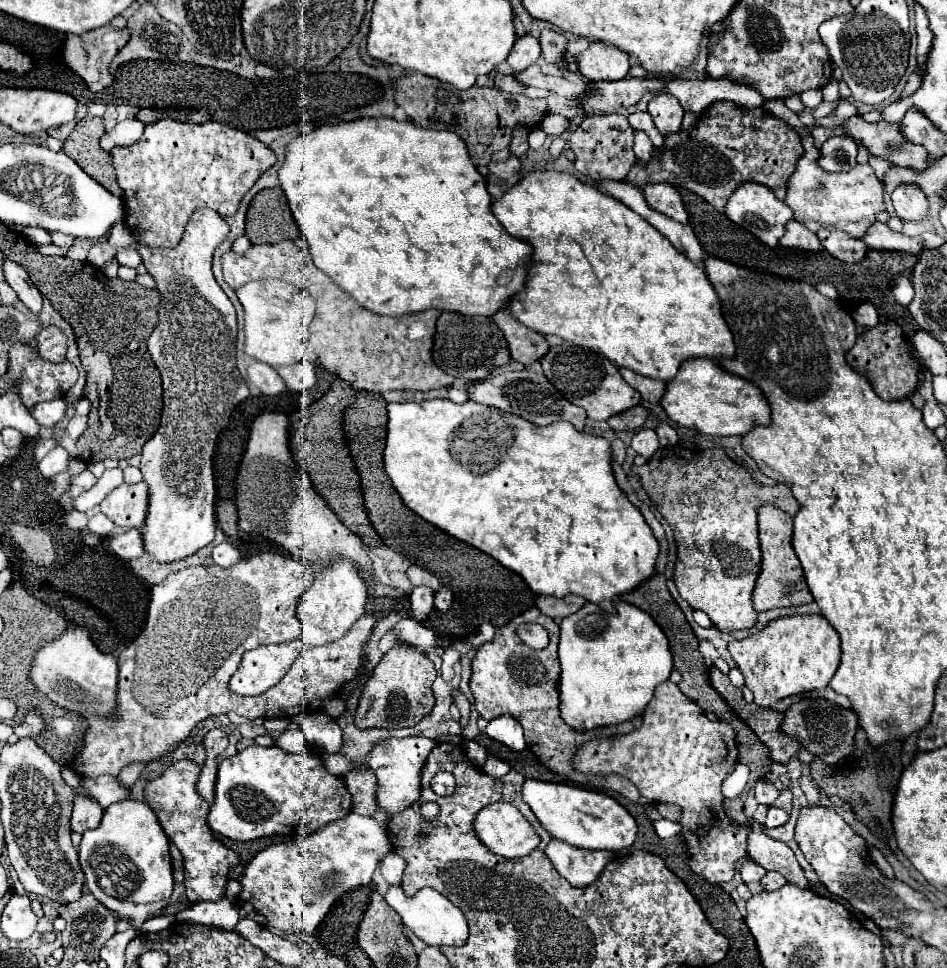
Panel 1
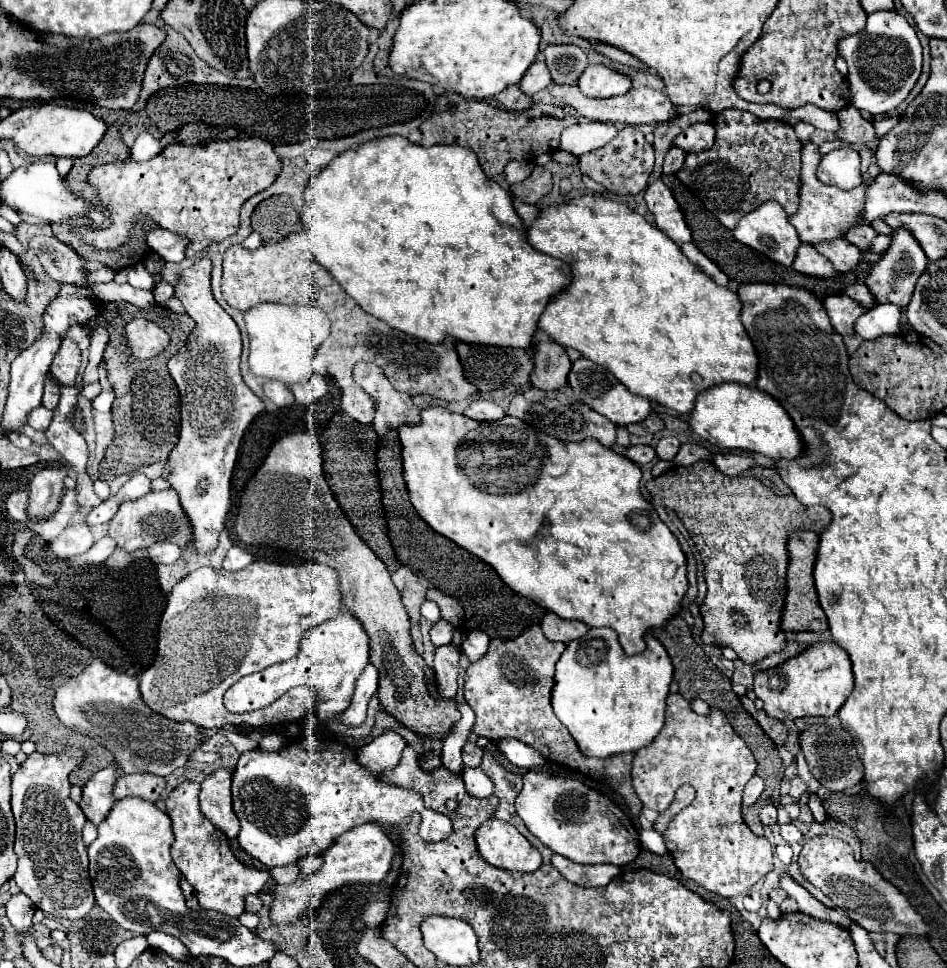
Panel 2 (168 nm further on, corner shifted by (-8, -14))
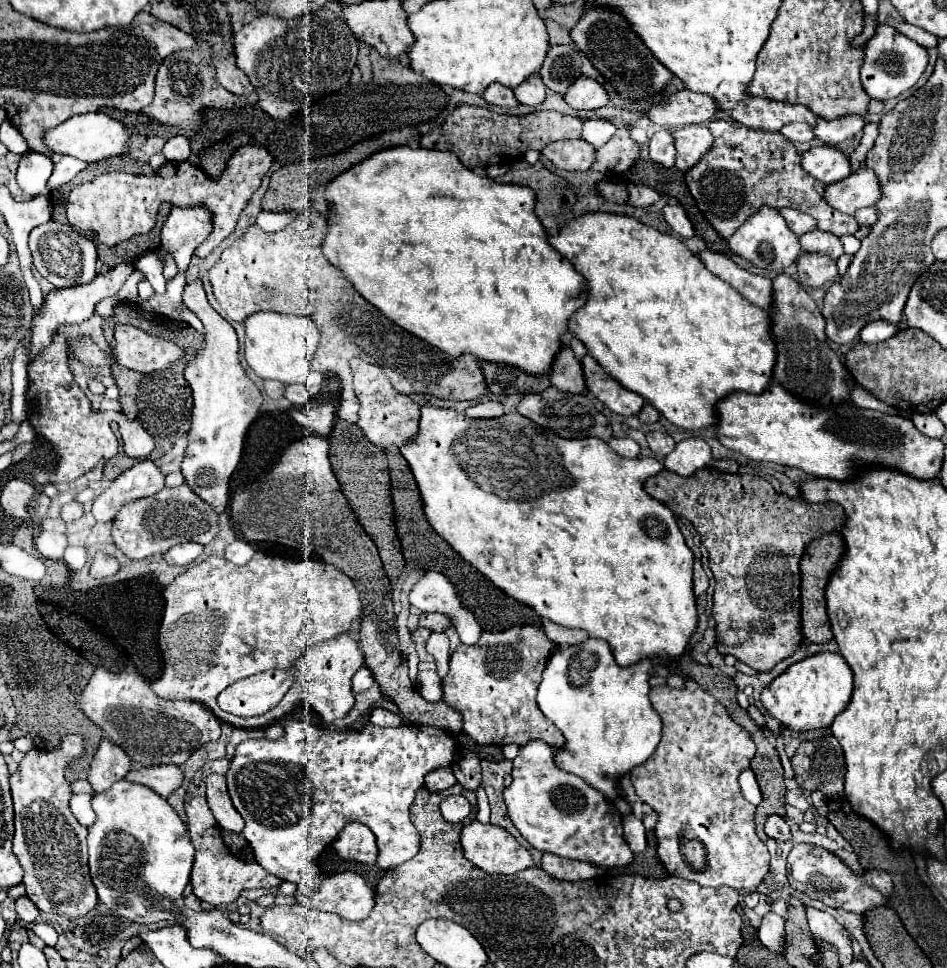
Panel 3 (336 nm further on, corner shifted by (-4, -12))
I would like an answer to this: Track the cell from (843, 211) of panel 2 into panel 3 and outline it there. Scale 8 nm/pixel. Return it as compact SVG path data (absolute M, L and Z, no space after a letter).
M782 210L780 214L784 216L784 220L788 222L790 230L796 236L802 236L802 234L806 234L806 232L810 232L810 230L816 228L816 220L812 216L808 216L808 214L798 212L798 210Z

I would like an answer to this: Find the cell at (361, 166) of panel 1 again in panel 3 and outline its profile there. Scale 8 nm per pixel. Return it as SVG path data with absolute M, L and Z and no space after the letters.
M392 146L380 152L374 152L366 160L354 164L352 168L338 174L326 188L328 200L328 232L322 244L326 260L340 268L344 276L352 282L358 294L376 306L386 318L390 318L400 328L410 334L426 340L428 344L444 350L446 354L458 358L458 354L472 354L488 362L506 362L528 370L528 374L548 374L556 352L560 350L560 336L568 330L568 318L586 302L586 280L576 268L560 256L546 240L546 232L540 220L534 214L534 194L522 186L498 184L490 178L480 178L470 168L462 166L458 156L450 150L428 150L428 148L410 148L410 146Z

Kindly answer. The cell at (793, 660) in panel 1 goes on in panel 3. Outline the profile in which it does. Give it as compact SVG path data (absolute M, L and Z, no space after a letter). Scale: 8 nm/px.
M818 652L808 656L778 678L774 678L760 694L764 708L792 730L814 730L832 724L834 716L848 704L852 694L852 670L838 652Z

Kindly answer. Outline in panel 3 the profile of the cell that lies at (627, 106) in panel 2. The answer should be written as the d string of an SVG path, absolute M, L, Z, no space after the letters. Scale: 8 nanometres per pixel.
M690 90L674 92L664 102L652 104L646 112L646 116L654 124L666 130L690 124L706 124L714 118L714 114L716 114L714 100L706 94L696 94Z

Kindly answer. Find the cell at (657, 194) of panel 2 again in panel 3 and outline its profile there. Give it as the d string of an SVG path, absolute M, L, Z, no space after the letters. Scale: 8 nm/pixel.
M666 204L662 214L676 234L680 234L682 238L694 236L694 228L692 228L692 224L690 224L690 220L688 220L688 216L680 204Z

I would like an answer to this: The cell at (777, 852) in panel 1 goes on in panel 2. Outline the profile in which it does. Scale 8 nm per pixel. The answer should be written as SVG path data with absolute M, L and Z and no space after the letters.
M784 876L782 878L782 890L794 898L800 906L800 910L808 916L812 916L814 920L822 920L822 922L832 922L832 924L838 924L842 928L850 928L852 920L844 914L840 914L838 910L832 910L832 908L826 908L822 902L818 902L810 892L806 892L800 884L796 884L790 876Z

